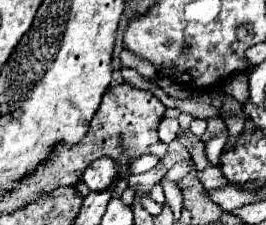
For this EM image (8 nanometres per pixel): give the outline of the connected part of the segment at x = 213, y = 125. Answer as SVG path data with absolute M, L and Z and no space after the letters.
M210 117L210 119L208 119L208 129L206 129L206 133L202 135L202 139L208 141L212 135L216 135L216 133L220 133L220 131L224 131L224 129L226 129L226 125L224 125L222 117Z

